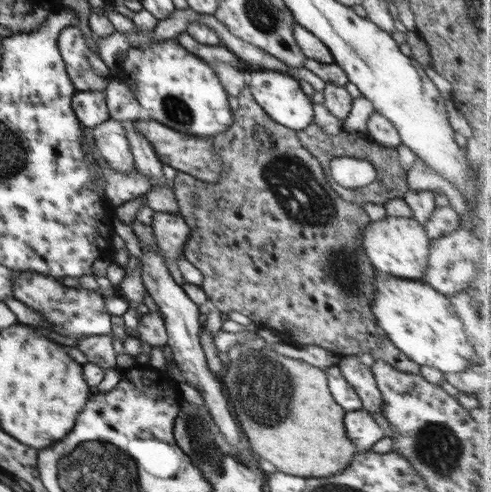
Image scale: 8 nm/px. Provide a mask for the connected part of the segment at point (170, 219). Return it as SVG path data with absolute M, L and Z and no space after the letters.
M155 211L154 218L152 218L152 230L158 247L167 259L167 267L171 276L179 285L183 285L185 280L182 278L176 262L183 257L185 245L190 236L190 225L186 223L186 219L182 217L181 213L176 215Z

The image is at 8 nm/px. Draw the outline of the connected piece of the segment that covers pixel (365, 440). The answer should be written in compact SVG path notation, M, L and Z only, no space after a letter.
M363 408L346 411L344 415L346 435L354 443L359 452L370 451L375 442L384 437L384 430L374 418Z

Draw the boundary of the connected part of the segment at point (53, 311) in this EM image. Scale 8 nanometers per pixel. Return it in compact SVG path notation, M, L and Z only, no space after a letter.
M24 270L14 271L14 298L27 307L40 311L46 319L56 324L56 330L64 336L74 338L76 342L90 335L110 335L112 332L111 315L104 305L104 296L94 290L82 287L67 287L52 276Z

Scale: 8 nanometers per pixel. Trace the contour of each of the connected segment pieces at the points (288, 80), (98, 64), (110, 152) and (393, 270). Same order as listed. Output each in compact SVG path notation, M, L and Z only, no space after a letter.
M266 69L248 74L247 79L254 100L271 120L296 132L306 129L314 122L313 102L302 91L296 79L282 72Z
M76 25L66 26L60 31L57 45L76 91L105 90L113 77L84 39L82 30Z
M109 118L93 129L95 144L100 155L106 159L113 171L128 175L134 169L135 163L123 122Z
M386 216L379 221L371 221L364 228L362 245L374 268L386 276L421 280L428 268L430 240L424 224L415 218Z

